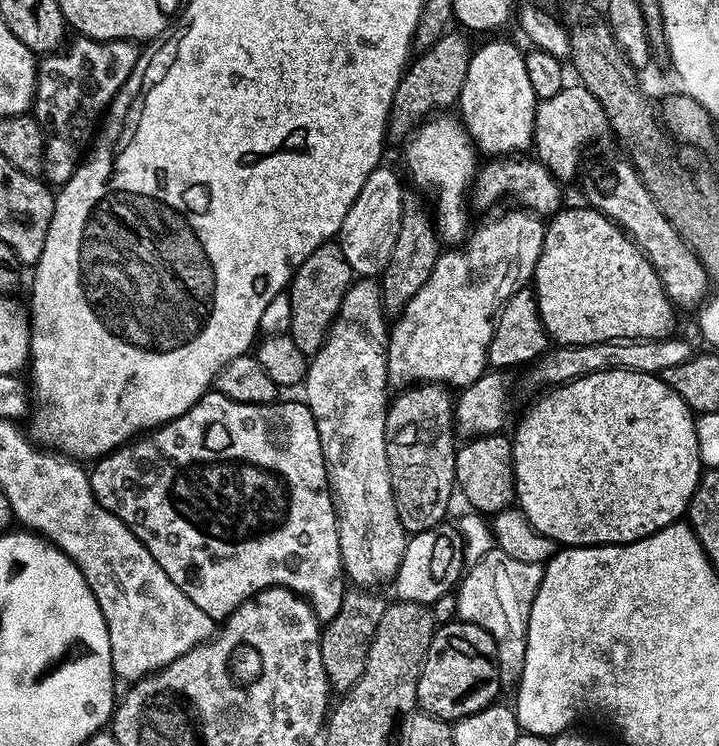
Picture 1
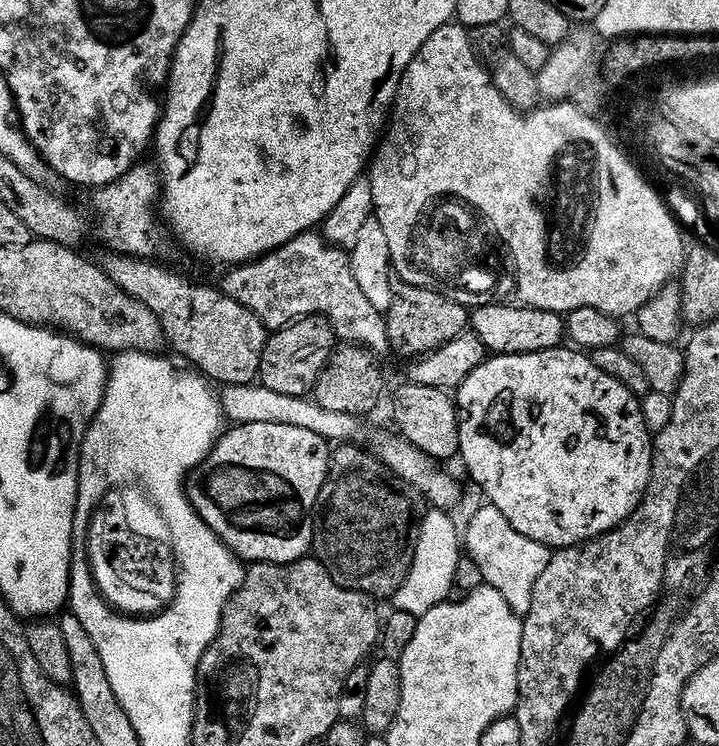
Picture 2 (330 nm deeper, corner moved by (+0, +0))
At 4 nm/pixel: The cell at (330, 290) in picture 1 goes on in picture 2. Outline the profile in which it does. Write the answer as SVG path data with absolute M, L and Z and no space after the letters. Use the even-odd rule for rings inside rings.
M317 315L302 316L285 324L283 328L275 329L265 339L258 373L259 383L279 394L302 396L311 393L316 378L332 351L334 337L327 320Z

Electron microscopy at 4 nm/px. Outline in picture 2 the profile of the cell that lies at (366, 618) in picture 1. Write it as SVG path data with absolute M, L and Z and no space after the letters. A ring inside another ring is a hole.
M340 442L328 453L328 476L316 495L316 506L312 513L311 555L338 582L350 590L365 592L373 598L391 597L403 582L408 567L411 566L414 533L418 528L416 500L418 493L405 480L398 478L379 456L358 447L352 442Z

